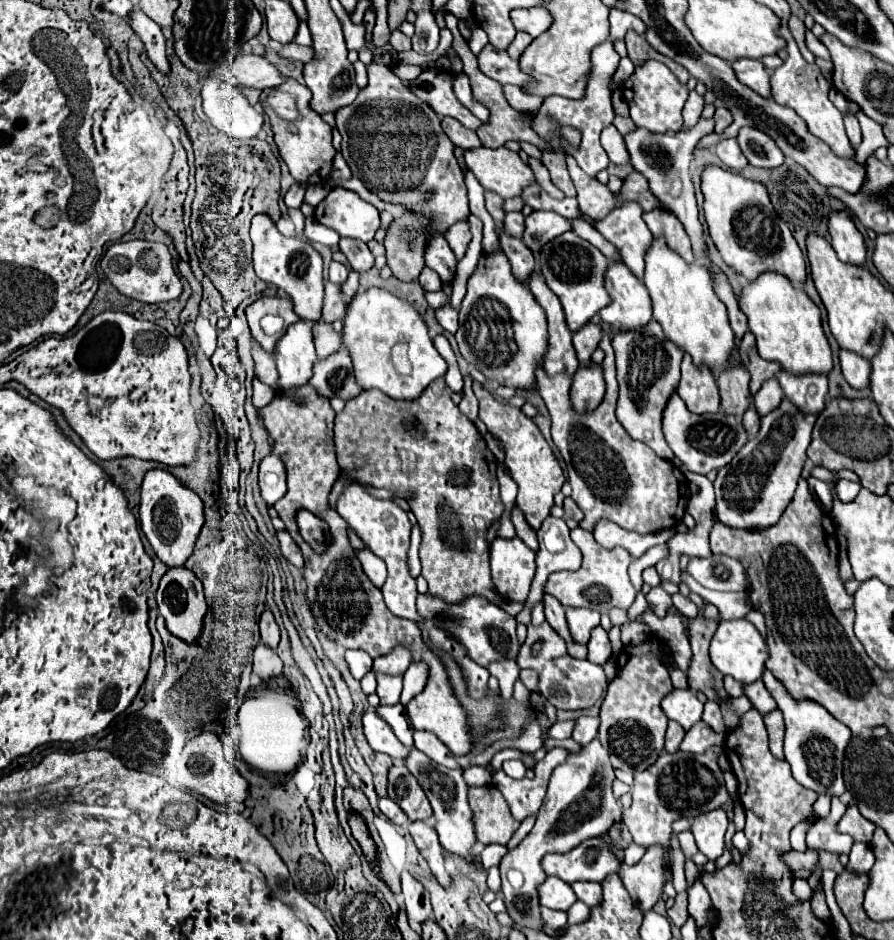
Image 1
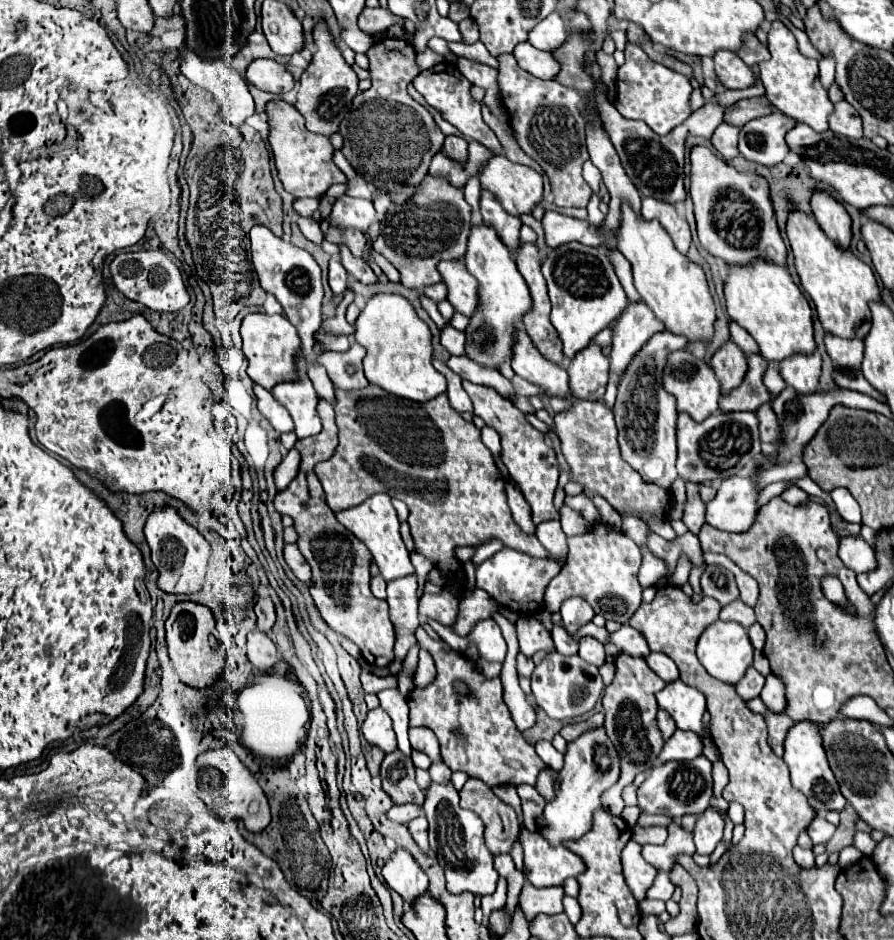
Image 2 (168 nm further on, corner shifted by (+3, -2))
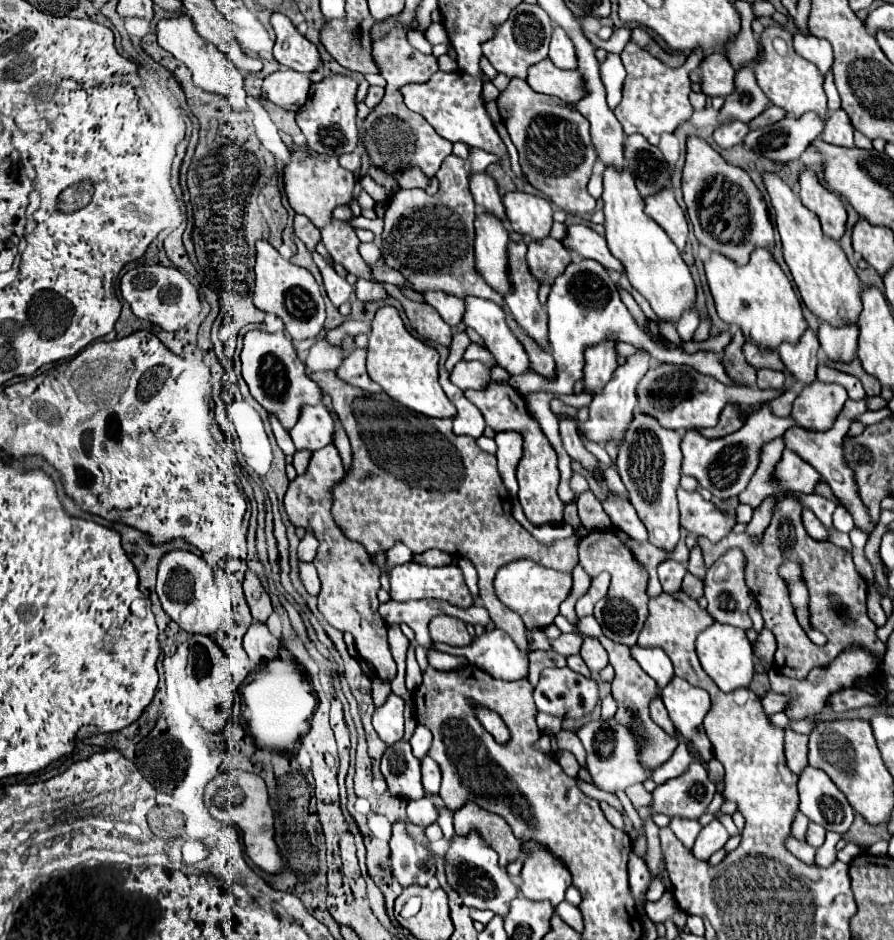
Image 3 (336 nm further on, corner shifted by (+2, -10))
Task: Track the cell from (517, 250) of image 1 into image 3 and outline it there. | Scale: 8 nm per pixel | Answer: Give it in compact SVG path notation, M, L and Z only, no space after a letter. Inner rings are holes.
M486 171L470 173L470 191L480 209L500 219L504 217L504 205L502 205L502 197L498 195L498 185Z

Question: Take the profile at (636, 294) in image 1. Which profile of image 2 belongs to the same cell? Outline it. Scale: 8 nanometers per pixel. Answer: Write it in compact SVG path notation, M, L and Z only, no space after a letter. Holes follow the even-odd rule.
M629 301L629 305L611 325L611 369L621 375L621 371L625 371L625 367L629 365L629 359L633 359L635 351L639 351L651 335L663 329L665 327L661 327L661 321L653 319L653 313L649 311L649 307L645 307L643 301Z

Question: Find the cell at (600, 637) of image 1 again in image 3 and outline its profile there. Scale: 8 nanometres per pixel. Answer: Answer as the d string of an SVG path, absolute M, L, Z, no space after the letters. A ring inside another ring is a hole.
M586 637L584 643L582 643L582 649L580 649L580 657L584 659L584 663L588 665L588 669L592 671L592 677L596 679L598 673L606 667L608 663L608 655L604 651L604 647L600 645L598 639L592 639L592 637Z

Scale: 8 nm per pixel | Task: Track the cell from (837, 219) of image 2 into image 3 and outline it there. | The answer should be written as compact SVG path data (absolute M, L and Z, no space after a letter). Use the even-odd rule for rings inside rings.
M802 169L800 175L800 199L802 203L814 211L822 223L822 229L828 237L840 241L846 229L846 207L836 193L822 187L816 173Z

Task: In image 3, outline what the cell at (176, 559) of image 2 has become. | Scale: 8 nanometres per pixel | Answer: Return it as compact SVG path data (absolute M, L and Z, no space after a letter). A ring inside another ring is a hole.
M186 551L166 553L158 567L156 593L162 601L162 609L186 633L216 637L216 633L224 627L224 607L218 599L212 569L208 567L208 563L202 557L198 557L194 553L186 553Z

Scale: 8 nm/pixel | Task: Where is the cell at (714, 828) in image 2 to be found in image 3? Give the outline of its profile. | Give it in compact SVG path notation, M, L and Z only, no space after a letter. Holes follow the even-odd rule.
M714 819L712 823L708 823L700 831L700 835L698 835L698 839L696 839L694 847L692 847L692 853L694 853L694 857L698 857L702 861L708 861L710 855L716 853L718 849L722 849L728 839L730 839L730 835L728 835L726 827L720 821Z

